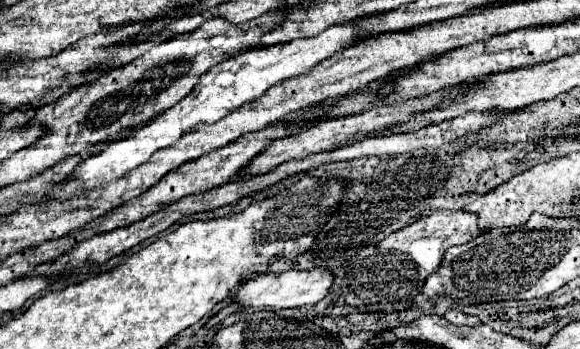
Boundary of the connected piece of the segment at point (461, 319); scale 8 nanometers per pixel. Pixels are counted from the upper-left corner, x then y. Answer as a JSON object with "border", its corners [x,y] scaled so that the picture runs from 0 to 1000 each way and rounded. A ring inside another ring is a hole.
{"border":[[[771,888],[764,905],[767,905],[774,923],[788,928],[788,934],[822,934],[822,928],[829,928],[826,911],[819,911],[819,905],[812,905],[812,900],[802,900],[802,894],[795,894],[795,888]]]}

